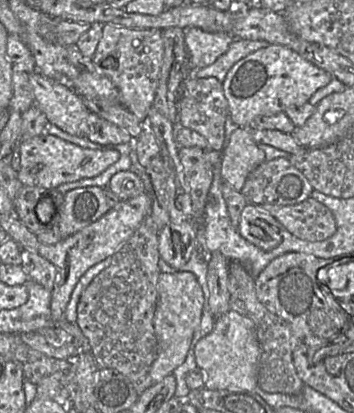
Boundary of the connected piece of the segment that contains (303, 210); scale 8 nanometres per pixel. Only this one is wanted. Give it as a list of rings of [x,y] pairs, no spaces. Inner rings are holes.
[[[312,197],[294,205],[262,204],[257,206],[272,215],[287,231],[302,240],[323,241],[336,231],[333,213]]]

